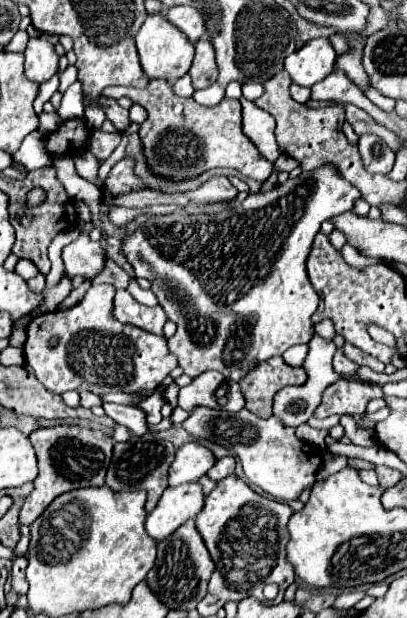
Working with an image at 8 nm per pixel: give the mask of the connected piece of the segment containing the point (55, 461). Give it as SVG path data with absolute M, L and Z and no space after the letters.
M50 426L50 428L38 428L30 434L30 442L36 448L40 474L34 480L34 490L26 498L22 510L20 510L20 524L32 524L46 506L60 494L84 486L102 486L106 478L106 470L110 466L112 458L112 446L114 440L100 432L90 430L84 426Z

